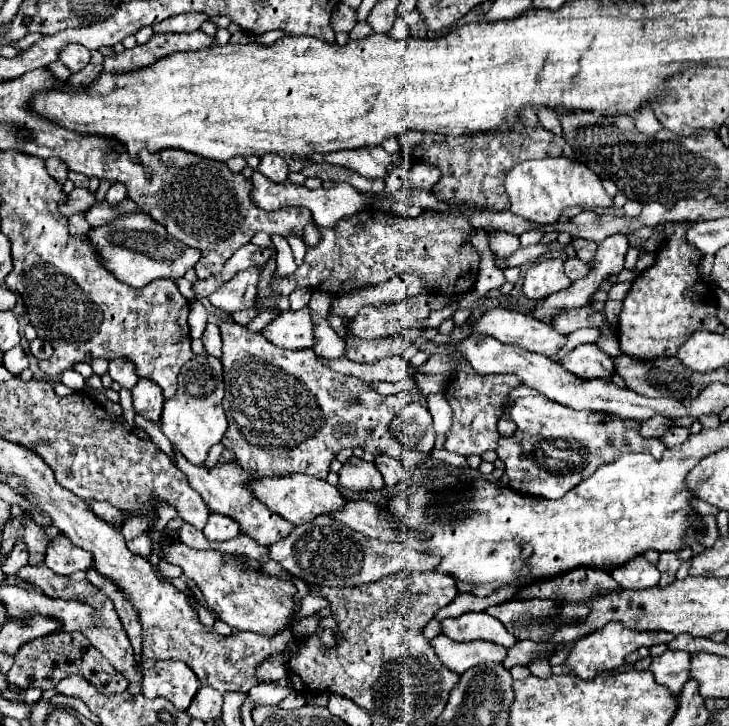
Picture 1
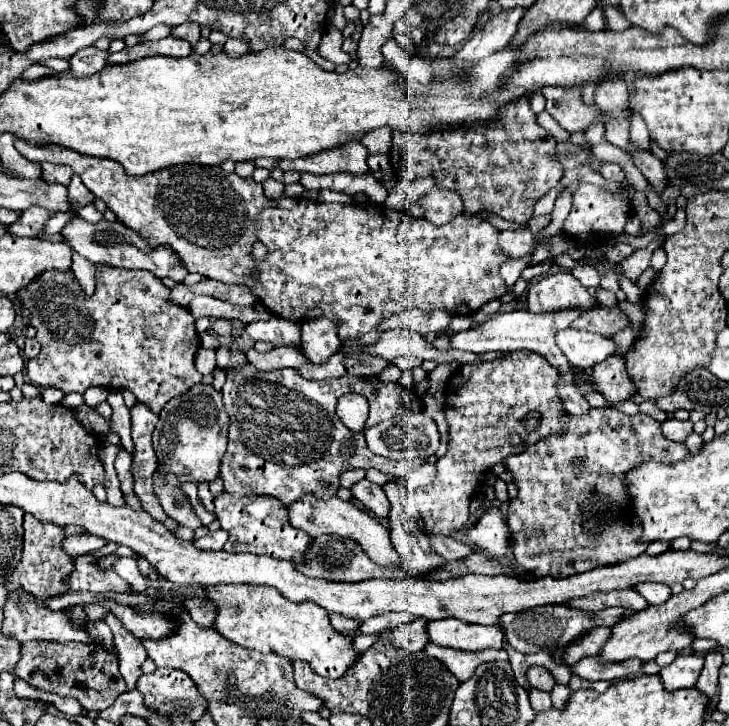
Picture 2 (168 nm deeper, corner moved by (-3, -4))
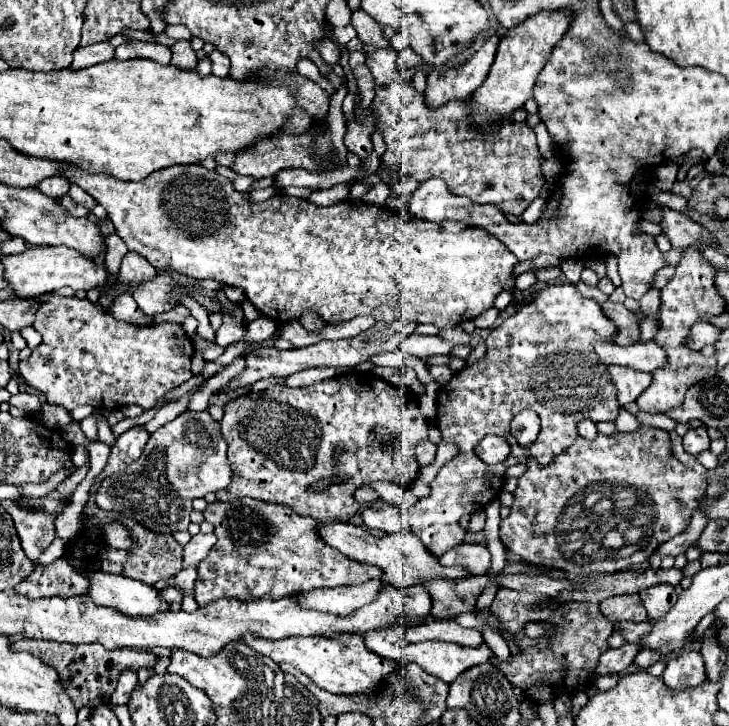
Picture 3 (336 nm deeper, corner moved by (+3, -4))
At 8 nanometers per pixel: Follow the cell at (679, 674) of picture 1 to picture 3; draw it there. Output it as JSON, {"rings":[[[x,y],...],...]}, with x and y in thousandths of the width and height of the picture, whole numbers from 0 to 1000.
{"rings":[[[938,897],[936,902],[914,913],[908,935],[919,949],[957,946],[968,938],[968,919],[963,902],[957,897]]]}

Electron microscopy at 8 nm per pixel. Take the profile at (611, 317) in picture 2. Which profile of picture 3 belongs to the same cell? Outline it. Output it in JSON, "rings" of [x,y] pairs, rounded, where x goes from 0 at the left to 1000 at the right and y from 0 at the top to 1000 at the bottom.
{"rings":[[[831,415],[829,417],[829,434],[834,439],[840,439],[848,450],[848,461],[845,461],[845,470],[842,470],[845,475],[878,472],[878,442],[853,417]]]}

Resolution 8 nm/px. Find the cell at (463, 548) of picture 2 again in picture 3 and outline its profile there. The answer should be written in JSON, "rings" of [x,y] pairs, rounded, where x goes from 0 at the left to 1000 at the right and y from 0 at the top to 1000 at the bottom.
{"rings":[[[626,751],[620,759],[606,764],[606,773],[612,778],[636,778],[650,792],[669,792],[672,789],[672,762],[664,751]]]}

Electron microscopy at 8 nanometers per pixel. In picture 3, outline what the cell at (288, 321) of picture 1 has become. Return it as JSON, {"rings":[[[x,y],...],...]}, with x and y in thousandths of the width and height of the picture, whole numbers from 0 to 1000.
{"rings":[[[307,437],[307,445],[296,456],[296,467],[294,470],[302,478],[310,478],[310,475],[318,475],[318,472],[329,470],[335,459],[337,459],[337,450],[332,450],[329,442],[318,442],[318,437]]]}

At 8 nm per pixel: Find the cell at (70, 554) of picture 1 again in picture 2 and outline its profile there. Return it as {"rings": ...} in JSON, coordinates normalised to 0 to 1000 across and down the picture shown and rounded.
{"rings":[[[126,764],[102,767],[102,787],[91,795],[91,803],[99,814],[178,814],[178,806],[159,789],[145,789],[134,784]]]}

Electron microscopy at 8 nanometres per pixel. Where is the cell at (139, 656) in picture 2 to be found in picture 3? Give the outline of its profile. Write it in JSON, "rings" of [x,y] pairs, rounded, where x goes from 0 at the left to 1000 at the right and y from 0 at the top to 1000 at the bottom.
{"rings":[[[181,924],[167,927],[167,933],[165,933],[165,938],[162,938],[162,946],[159,946],[156,957],[151,960],[151,968],[154,968],[154,971],[176,971],[176,963],[178,963],[187,941],[189,941],[187,927],[181,927]]]}

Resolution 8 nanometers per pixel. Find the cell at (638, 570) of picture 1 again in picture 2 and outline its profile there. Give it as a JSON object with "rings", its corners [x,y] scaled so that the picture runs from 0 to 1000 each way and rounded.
{"rings":[[[886,800],[886,803],[875,803],[870,806],[870,811],[892,831],[892,833],[908,833],[916,828],[916,822],[922,820],[919,809],[914,803],[897,803],[897,800]]]}

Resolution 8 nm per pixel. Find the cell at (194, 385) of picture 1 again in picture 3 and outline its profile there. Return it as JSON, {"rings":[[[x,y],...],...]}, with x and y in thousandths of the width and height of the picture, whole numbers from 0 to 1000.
{"rings":[[[252,566],[206,599],[198,624],[176,640],[173,652],[156,652],[140,660],[129,693],[143,704],[167,707],[206,731],[241,734],[258,729],[266,687],[288,676],[310,674],[316,663],[318,646],[310,632],[310,607],[302,596],[302,583],[296,583],[285,566]]]}

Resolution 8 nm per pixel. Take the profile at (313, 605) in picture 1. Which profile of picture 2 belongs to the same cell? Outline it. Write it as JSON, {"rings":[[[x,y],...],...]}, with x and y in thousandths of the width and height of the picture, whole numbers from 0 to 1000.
{"rings":[[[461,844],[451,846],[451,850],[458,866],[466,872],[472,869],[488,871],[497,858],[491,854],[476,853]]]}

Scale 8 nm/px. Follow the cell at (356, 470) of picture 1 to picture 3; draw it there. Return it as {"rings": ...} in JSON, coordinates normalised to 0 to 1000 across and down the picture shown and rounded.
{"rings":[[[516,693],[510,701],[505,704],[497,704],[497,718],[502,726],[508,729],[521,729],[532,737],[538,734],[546,734],[551,726],[549,726],[549,707],[540,696],[535,693]]]}

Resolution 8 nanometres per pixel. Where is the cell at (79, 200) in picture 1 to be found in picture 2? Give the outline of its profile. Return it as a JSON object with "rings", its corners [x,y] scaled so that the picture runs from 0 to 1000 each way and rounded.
{"rings":[[[47,282],[41,288],[33,288],[27,302],[22,307],[16,307],[11,313],[11,318],[19,324],[33,324],[33,326],[58,326],[60,310],[71,296],[74,296],[71,291]]]}

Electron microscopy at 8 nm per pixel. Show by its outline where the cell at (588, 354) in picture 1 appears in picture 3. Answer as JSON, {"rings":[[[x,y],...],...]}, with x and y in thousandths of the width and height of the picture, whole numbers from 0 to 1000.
{"rings":[[[840,503],[834,511],[840,519],[840,528],[848,533],[848,552],[853,561],[872,552],[878,541],[886,539],[894,528],[894,514],[878,514],[848,503]]]}

